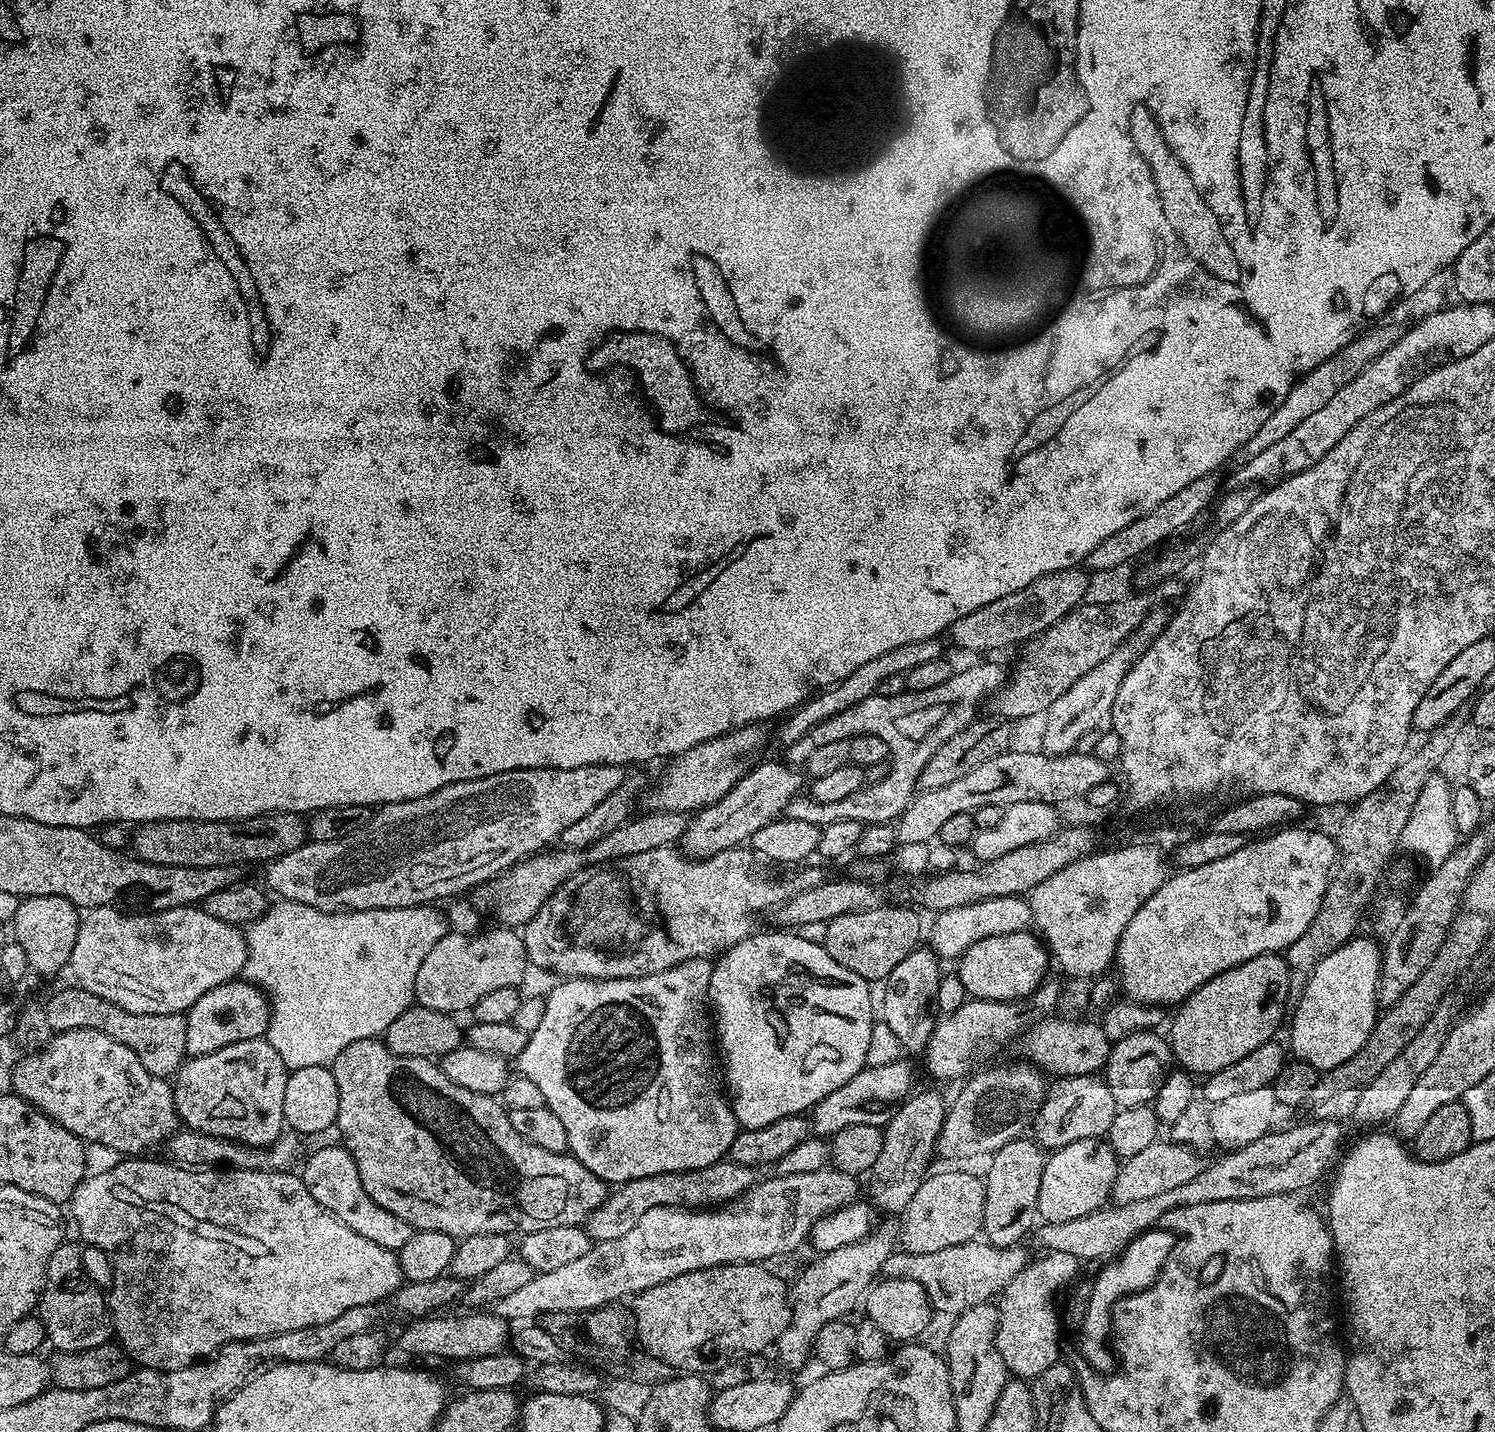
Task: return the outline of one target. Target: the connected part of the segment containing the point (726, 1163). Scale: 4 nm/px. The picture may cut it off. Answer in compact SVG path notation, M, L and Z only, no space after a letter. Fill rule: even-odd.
M809 1136L802 1143L788 1151L782 1159L777 1160L774 1170L771 1165L737 1164L733 1160L723 1160L696 1171L671 1172L670 1174L652 1175L646 1178L628 1180L609 1193L598 1210L594 1210L587 1218L586 1231L593 1241L613 1241L620 1238L642 1218L650 1209L660 1207L700 1208L713 1204L722 1204L742 1196L745 1192L769 1176L785 1176L786 1174L810 1173L827 1165L829 1161L829 1145L825 1139Z

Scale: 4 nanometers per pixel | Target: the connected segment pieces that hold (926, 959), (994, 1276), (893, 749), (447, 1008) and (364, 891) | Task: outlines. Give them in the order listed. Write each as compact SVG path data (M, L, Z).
M917 946L894 970L890 970L887 980L883 981L884 988L884 1016L883 1023L894 1030L898 1037L901 1049L905 1053L923 1053L927 1048L932 1031L936 1029L938 1009L936 999L938 998L938 982L942 975L941 957L937 956L928 946Z
M977 1238L970 1242L962 1242L962 1246L946 1246L946 1250L938 1250L935 1254L914 1254L903 1250L893 1250L890 1258L886 1258L883 1275L890 1280L906 1278L910 1282L918 1282L918 1286L922 1286L926 1290L932 1307L937 1313L945 1312L948 1318L955 1318L960 1313L970 1310L970 1306L995 1301L1003 1293L1004 1288L1010 1286L1010 1282L1014 1282L1014 1278L1018 1278L1018 1274L1022 1274L1026 1265L1022 1249L1023 1247L1020 1246L995 1248L987 1240Z
M972 664L965 672L964 669L957 670L950 678L950 682L942 682L942 686L934 686L934 690L907 691L893 696L877 694L870 698L862 698L862 702L850 706L848 710L842 710L842 714L834 714L834 718L826 718L826 722L818 722L818 726L814 726L814 730L810 730L810 734L798 738L798 742L787 745L787 763L793 766L803 765L810 758L810 754L818 746L826 746L826 742L852 740L858 734L878 734L878 738L882 738L882 742L886 742L888 747L890 757L890 767L887 769L887 771L889 770L888 780L882 781L883 779L881 779L875 785L875 787L877 786L876 792L870 793L865 798L864 804L852 804L856 802L845 803L842 808L842 811L844 811L842 816L845 820L862 822L865 826L870 824L890 824L899 821L902 813L907 810L909 804L912 803L917 795L920 775L922 770L926 770L926 762L930 762L930 758L934 758L934 754L938 754L938 750L942 746L946 746L946 742L950 742L950 738L954 738L954 734L958 734L967 724L977 719L979 712L976 711L979 710L980 703L984 699L985 703L989 698L995 696L996 691L1003 688L1005 683L1006 668L1004 672L1002 665Z
M503 926L493 927L493 932L481 936L463 936L456 930L449 931L426 954L414 982L415 1003L421 1008L438 1010L449 1014L467 1013L478 1002L478 998L494 990L515 988L523 985L524 975L530 969L528 951L523 935L519 931Z
M595 764L594 766L578 766L570 770L561 768L519 768L518 770L506 770L498 774L490 774L486 778L474 778L473 780L463 780L442 786L442 790L434 790L434 794L414 798L413 800L403 800L377 807L371 813L369 821L361 829L354 830L348 837L338 838L336 841L306 842L298 850L290 850L290 854L282 854L277 860L271 861L268 868L268 884L277 893L281 900L293 900L306 906L314 906L323 912L365 912L366 910L378 910L379 908L414 908L417 904L431 905L433 902L440 902L443 896L452 896L455 892L467 893L476 887L478 880L472 875L475 872L488 872L484 874L499 874L506 868L525 860L527 856L534 856L537 852L545 851L549 846L555 845L560 839L562 830L566 826L574 826L578 818L586 818L598 802L608 798L610 794L624 784L628 778L627 769L621 764Z

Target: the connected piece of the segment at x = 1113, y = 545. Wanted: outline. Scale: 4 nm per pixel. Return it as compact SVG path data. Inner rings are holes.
M1213 474L1198 478L1198 482L1190 482L1190 486L1185 486L1184 489L1178 490L1178 494L1166 498L1166 502L1154 506L1154 510L1150 510L1150 514L1142 514L1142 518L1134 518L1134 522L1130 522L1130 526L1122 526L1122 530L1117 530L1115 534L1110 534L1110 538L1102 541L1095 550L1090 550L1086 561L1087 567L1093 573L1095 573L1094 571L1112 572L1115 568L1120 568L1123 564L1128 564L1131 560L1138 559L1143 552L1148 552L1151 548L1157 547L1156 549L1159 549L1165 543L1163 540L1167 536L1172 536L1175 532L1182 531L1187 524L1194 523L1196 515L1208 503L1211 505L1217 499L1218 493L1221 491L1220 478L1219 475Z

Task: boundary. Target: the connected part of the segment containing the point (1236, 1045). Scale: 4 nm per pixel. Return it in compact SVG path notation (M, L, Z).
M1267 952L1210 978L1210 982L1191 992L1184 1003L1175 1009L1176 1017L1172 1020L1170 1047L1175 1063L1192 1074L1226 1070L1226 1066L1234 1066L1234 1062L1246 1058L1246 1054L1251 1054L1258 1050L1258 1046L1273 1039L1277 1035L1275 1032L1279 1030L1280 1023L1283 1020L1285 1023L1286 1013L1290 1008L1290 976L1285 957L1275 952Z

